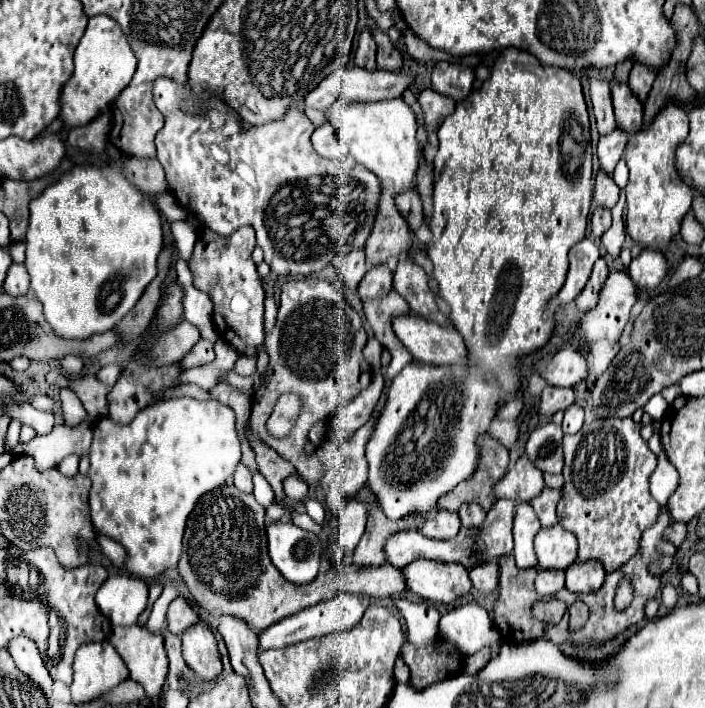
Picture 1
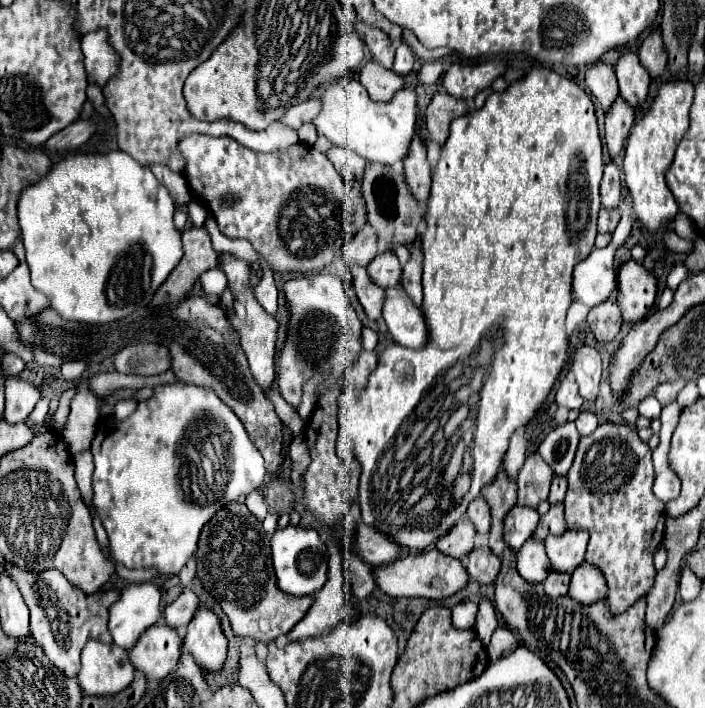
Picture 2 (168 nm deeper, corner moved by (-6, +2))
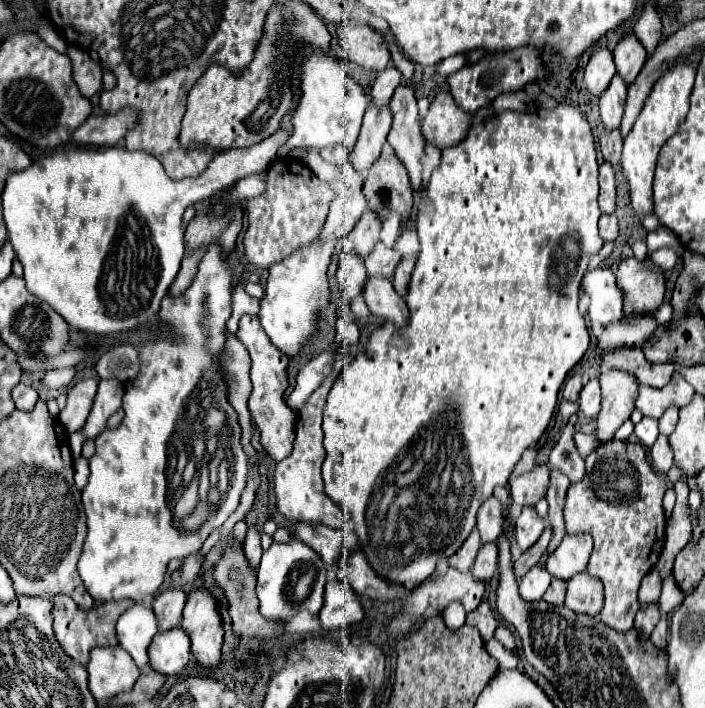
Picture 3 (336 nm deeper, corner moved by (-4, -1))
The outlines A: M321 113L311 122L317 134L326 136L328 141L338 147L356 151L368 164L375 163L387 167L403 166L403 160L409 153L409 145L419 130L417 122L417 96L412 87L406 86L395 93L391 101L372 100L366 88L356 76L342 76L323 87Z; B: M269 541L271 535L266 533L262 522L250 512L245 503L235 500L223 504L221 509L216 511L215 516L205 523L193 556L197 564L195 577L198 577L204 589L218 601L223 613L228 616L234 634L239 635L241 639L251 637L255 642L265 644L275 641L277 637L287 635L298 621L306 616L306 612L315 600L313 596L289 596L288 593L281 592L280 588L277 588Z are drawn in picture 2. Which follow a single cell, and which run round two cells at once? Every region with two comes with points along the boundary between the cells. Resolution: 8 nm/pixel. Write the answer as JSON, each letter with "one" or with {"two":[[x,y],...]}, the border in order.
{"A":"one","B":"one"}

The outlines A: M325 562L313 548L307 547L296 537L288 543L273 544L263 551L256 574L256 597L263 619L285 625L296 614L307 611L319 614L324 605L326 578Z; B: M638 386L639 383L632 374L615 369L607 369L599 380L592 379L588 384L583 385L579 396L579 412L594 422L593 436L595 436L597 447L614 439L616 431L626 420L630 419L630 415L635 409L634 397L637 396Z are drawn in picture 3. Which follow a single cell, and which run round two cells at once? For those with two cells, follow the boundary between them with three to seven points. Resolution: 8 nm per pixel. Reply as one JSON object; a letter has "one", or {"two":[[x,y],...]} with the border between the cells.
{"A":"one","B":{"two":[[599,380],[600,407],[593,421]]}}

